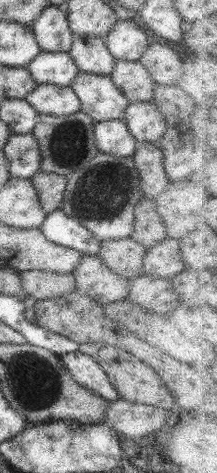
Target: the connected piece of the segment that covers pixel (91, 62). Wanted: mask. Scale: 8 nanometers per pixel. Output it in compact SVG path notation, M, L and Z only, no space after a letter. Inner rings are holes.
M73 35L67 53L79 71L100 76L109 75L116 61L102 37L92 35Z

